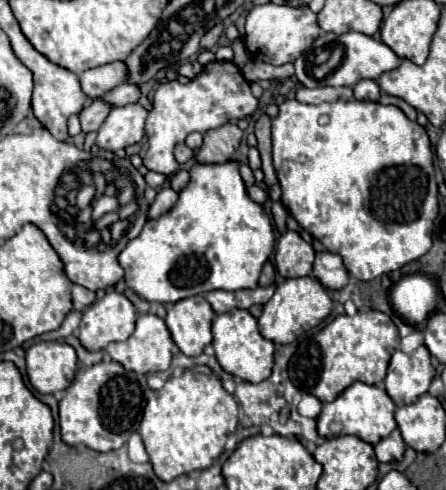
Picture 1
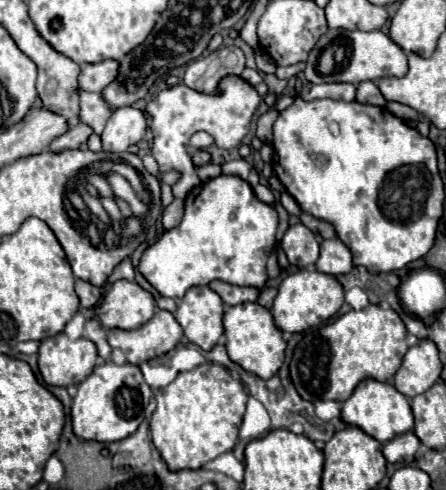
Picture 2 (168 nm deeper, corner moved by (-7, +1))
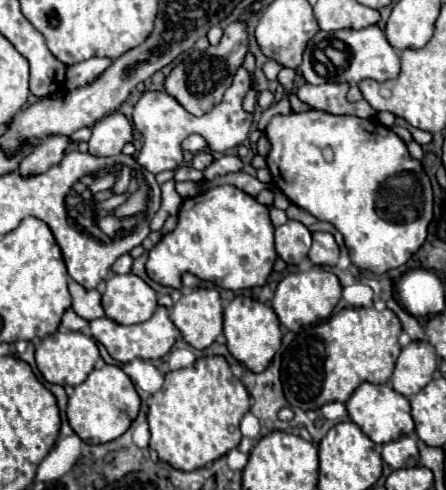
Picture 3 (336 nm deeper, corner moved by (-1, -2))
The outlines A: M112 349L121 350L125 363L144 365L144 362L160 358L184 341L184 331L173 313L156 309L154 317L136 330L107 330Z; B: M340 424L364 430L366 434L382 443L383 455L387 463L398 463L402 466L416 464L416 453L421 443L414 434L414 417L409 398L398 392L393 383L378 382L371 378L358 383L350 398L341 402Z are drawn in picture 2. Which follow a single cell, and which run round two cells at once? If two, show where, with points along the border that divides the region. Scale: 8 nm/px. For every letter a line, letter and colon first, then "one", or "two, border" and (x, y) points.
A: one
B: two, border (412, 431), (398, 433), (382, 444)

